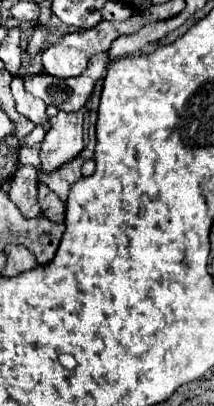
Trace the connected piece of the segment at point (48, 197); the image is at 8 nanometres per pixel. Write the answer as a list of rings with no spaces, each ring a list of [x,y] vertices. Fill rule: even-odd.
[[[42,182],[38,184],[38,202],[42,208],[42,216],[46,216],[52,222],[64,220],[64,202]]]

